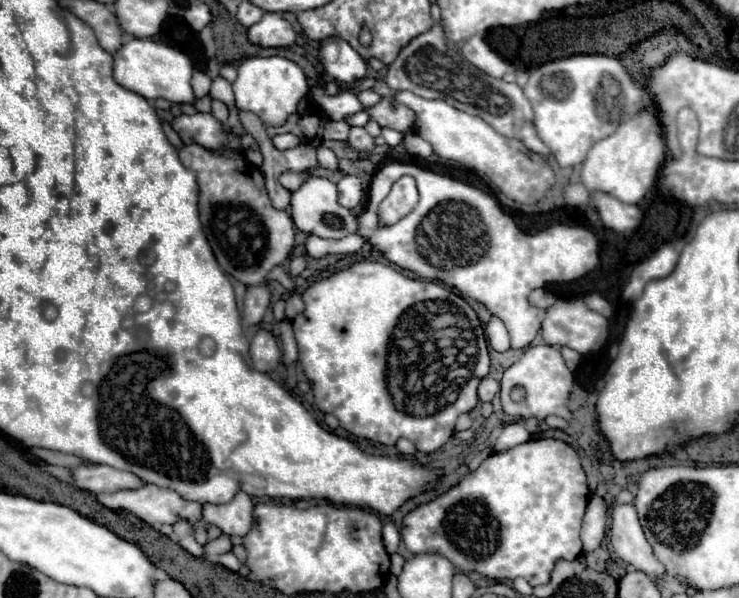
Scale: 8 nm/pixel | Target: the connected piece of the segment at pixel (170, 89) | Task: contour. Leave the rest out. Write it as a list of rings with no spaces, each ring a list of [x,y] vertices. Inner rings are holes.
[[[139,37],[127,39],[113,55],[115,81],[125,89],[143,95],[145,99],[163,97],[171,103],[187,103],[187,93],[193,93],[189,83],[191,75],[193,75],[193,65],[185,53],[169,45],[157,43],[153,39],[139,39]]]

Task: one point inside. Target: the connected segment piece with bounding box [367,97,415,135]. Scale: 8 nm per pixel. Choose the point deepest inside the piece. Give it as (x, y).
(387, 114)

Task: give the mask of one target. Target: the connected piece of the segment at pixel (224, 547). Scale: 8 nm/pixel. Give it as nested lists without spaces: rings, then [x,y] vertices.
[[[221,535],[219,539],[215,539],[215,541],[211,541],[211,543],[205,545],[207,555],[209,555],[209,553],[211,553],[211,555],[223,555],[223,553],[229,553],[231,549],[233,549],[233,545],[231,545],[231,541],[229,541],[225,535]]]

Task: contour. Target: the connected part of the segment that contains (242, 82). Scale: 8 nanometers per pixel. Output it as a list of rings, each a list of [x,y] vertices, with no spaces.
[[[251,57],[237,69],[233,83],[235,103],[239,111],[255,113],[265,127],[281,127],[291,115],[297,113],[299,101],[309,93],[309,83],[303,69],[285,57]]]

